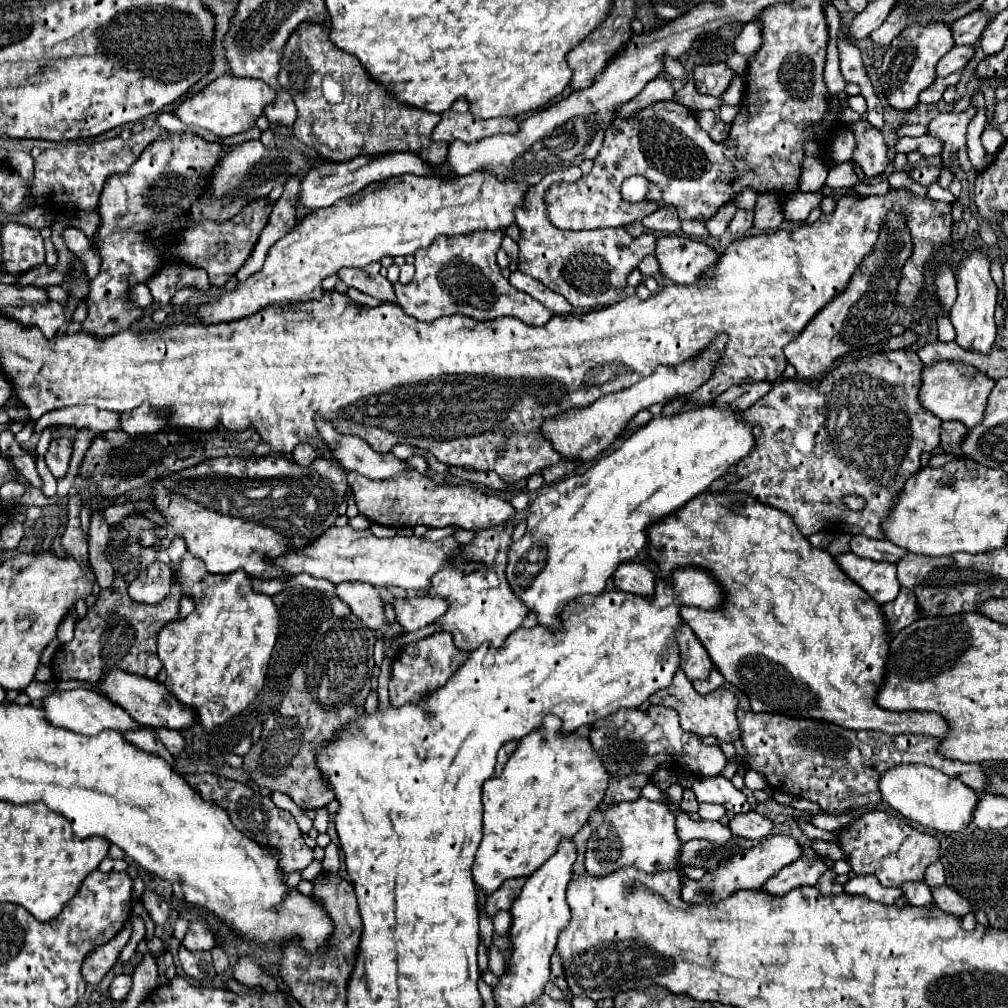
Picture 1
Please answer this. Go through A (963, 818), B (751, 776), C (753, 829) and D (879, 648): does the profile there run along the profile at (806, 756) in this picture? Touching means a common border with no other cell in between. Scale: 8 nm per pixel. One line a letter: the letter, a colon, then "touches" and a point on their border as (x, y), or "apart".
A: touches (928, 767)
B: touches (758, 773)
C: apart
D: touches (843, 726)

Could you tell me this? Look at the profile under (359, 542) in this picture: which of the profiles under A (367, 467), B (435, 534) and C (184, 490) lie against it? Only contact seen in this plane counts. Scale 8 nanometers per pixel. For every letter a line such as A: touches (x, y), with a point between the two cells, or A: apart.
A: apart
B: touches (437, 540)
C: touches (289, 549)

